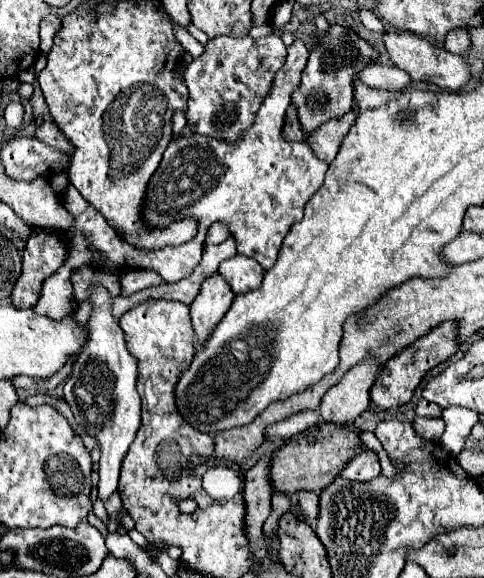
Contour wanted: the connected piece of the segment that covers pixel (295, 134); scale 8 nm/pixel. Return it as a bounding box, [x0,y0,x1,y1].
[284,106,306,142]

